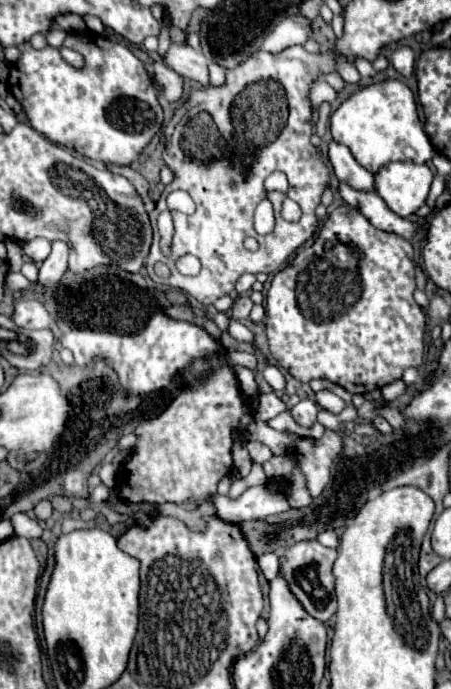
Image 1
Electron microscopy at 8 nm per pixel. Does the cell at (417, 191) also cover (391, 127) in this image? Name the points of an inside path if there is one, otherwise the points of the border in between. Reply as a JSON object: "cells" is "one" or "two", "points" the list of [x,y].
{"cells":"two","points":[[375,174],[379,173],[379,170],[381,168],[384,168],[386,165],[398,161],[413,161],[414,163],[426,164]]}

